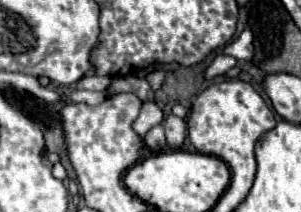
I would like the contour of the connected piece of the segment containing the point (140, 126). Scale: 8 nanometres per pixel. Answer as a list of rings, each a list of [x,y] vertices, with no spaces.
[[[144,102],[142,104],[142,110],[140,110],[140,116],[136,118],[134,122],[134,130],[140,134],[140,136],[146,136],[146,132],[156,126],[156,124],[162,124],[164,116],[162,116],[162,110],[154,104],[154,102]]]

